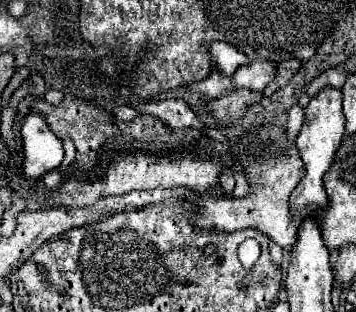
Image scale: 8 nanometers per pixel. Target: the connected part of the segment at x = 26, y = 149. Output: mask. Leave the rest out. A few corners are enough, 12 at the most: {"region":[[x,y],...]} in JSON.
{"region":[[45,116],[21,124],[19,176],[39,180],[63,162],[63,142]]}

